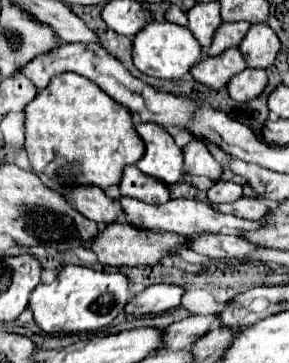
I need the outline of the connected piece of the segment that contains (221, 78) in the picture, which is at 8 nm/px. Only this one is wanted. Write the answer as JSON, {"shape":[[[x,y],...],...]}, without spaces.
{"shape":[[[235,48],[235,50],[227,50],[227,54],[221,54],[219,58],[207,58],[201,60],[199,66],[191,68],[191,76],[209,86],[209,88],[225,88],[229,84],[229,80],[243,72],[247,68],[243,54]]]}

